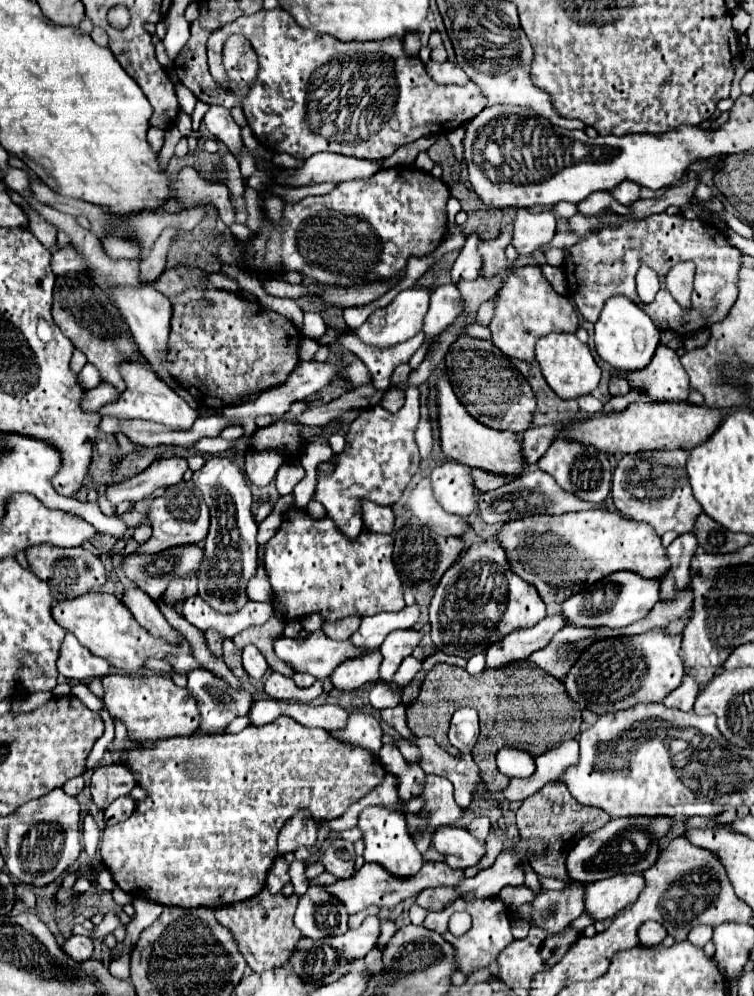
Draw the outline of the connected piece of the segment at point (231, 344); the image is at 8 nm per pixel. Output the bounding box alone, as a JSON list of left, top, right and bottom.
[155,267,301,409]

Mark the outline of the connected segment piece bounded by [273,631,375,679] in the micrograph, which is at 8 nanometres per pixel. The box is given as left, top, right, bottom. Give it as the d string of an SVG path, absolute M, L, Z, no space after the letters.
M323 631L311 633L311 637L307 637L305 641L281 635L273 641L273 649L281 661L291 663L293 671L307 671L317 679L327 679L343 661L357 659L375 651L353 649L349 641L333 641L325 637Z

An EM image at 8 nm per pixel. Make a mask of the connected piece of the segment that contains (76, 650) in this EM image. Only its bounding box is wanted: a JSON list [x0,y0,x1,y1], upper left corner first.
[57,633,111,681]

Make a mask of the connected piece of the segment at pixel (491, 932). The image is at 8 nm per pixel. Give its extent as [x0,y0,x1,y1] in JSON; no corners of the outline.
[425,897,513,975]

